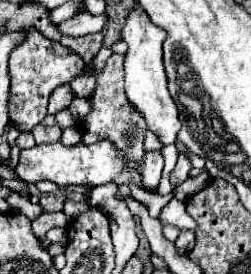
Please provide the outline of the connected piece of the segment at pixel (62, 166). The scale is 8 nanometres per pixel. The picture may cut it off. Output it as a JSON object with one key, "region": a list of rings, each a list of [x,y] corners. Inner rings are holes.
{"region":[[[100,140],[96,144],[80,142],[76,146],[64,146],[62,142],[36,144],[34,148],[20,152],[20,162],[16,166],[16,174],[20,176],[20,180],[24,180],[28,184],[36,184],[40,180],[50,180],[60,186],[68,186],[68,184],[100,186],[100,184],[114,182],[126,170],[140,172],[142,168],[140,168],[140,162],[126,160],[126,156],[122,152],[118,152],[118,148],[114,148],[114,144],[110,144],[110,140]]]}

